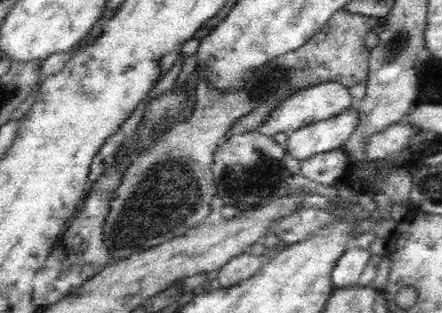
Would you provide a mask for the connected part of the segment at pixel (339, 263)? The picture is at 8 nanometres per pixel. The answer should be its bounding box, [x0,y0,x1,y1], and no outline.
[329,246,370,288]

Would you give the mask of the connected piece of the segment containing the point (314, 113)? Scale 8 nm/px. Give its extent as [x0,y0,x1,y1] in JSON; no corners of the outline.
[261,79,356,134]

